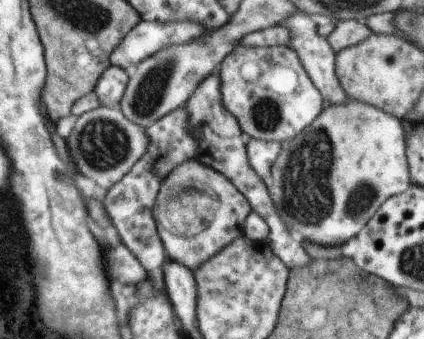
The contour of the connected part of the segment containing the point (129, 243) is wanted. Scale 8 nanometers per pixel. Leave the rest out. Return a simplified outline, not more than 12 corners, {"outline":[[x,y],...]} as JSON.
{"outline":[[183,106],[145,128],[147,151],[102,204],[147,273],[168,259],[153,208],[194,158]]}

